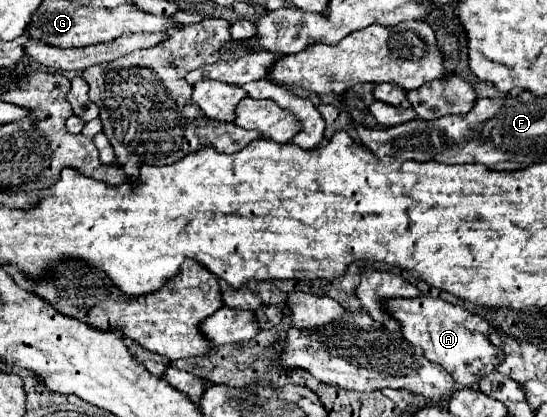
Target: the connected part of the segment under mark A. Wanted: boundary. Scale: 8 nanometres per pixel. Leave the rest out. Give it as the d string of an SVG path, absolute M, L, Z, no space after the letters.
M424 295L416 299L392 299L384 305L386 311L400 321L404 339L418 345L428 361L442 365L460 387L476 387L482 375L492 373L494 367L502 363L502 349L490 341L490 335L496 333L496 329L458 305Z

